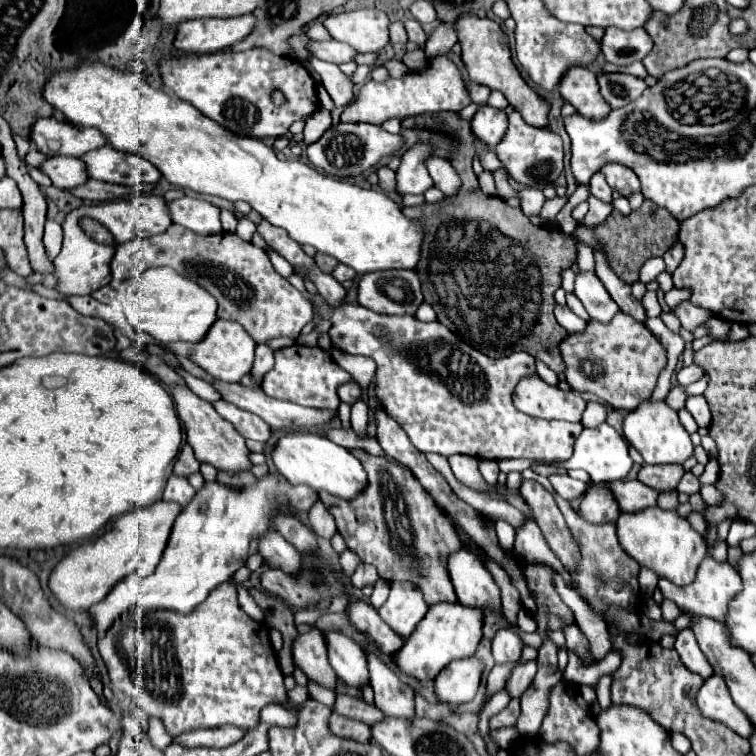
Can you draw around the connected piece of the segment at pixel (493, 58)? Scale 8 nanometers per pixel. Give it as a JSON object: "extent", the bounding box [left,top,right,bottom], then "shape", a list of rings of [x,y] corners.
{"extent":[455,16,549,126],"shape":[[[459,16],[455,20],[455,30],[457,38],[461,44],[461,60],[467,68],[467,74],[471,82],[485,84],[491,90],[501,90],[509,104],[515,106],[517,112],[525,116],[525,122],[531,126],[547,126],[547,112],[549,112],[549,102],[543,100],[519,74],[515,64],[511,62],[511,52],[509,52],[509,42],[507,34],[501,30],[501,26],[489,18],[479,18],[479,16]]]}

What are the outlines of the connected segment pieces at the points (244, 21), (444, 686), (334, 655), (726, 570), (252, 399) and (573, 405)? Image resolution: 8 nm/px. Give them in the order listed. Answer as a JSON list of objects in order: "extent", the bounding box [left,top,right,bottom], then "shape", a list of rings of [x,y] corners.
[{"extent":[173,14,251,54],"shape":[[[251,14],[245,18],[231,18],[231,22],[221,22],[221,18],[183,22],[177,30],[173,48],[187,54],[213,54],[243,40],[251,28]]]},{"extent":[435,658,483,706],"shape":[[[465,658],[445,666],[435,678],[435,696],[443,704],[459,706],[471,702],[477,694],[483,664],[477,658]]]},{"extent":[327,632,369,690],"shape":[[[327,632],[327,646],[329,646],[329,662],[335,674],[347,686],[361,690],[363,686],[369,684],[367,656],[357,642],[353,642],[341,632]]]},{"extent":[659,556,743,622],"shape":[[[709,556],[705,558],[705,562],[701,562],[697,578],[689,586],[677,586],[673,582],[667,582],[665,578],[659,580],[659,590],[663,592],[663,596],[673,600],[681,610],[709,616],[709,618],[721,620],[721,622],[725,622],[725,616],[729,612],[729,602],[731,602],[731,598],[735,598],[741,592],[741,586],[743,586],[741,576],[731,564],[727,564],[727,562],[719,564],[717,560],[713,560]]]},{"extent":[215,382,337,430],"shape":[[[217,382],[215,388],[223,394],[225,400],[229,400],[231,404],[245,408],[257,416],[261,416],[271,428],[277,430],[285,430],[285,428],[313,428],[313,426],[331,426],[331,422],[337,418],[335,410],[329,408],[307,408],[289,400],[277,400],[267,396],[263,390],[253,390],[253,388],[245,388],[241,384],[225,384],[225,382]]]},{"extent":[513,374,585,422],"shape":[[[537,374],[523,378],[513,394],[513,404],[523,414],[543,420],[581,422],[585,400],[579,392],[565,392],[557,386],[549,386]]]}]

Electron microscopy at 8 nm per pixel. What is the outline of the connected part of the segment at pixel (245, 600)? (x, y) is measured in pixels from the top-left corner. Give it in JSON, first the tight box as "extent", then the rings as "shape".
{"extent":[237,587,265,622],"shape":[[[237,587],[237,598],[241,609],[253,620],[257,622],[262,622],[265,619],[265,614],[249,594],[249,591],[242,587]]]}

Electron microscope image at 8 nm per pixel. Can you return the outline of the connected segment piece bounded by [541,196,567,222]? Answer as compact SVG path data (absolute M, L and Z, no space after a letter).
M563 196L563 198L553 198L553 200L547 200L545 202L545 206L543 206L543 210L541 210L541 216L545 216L545 220L549 220L549 222L553 222L555 220L555 216L561 212L561 208L567 204L567 198Z

